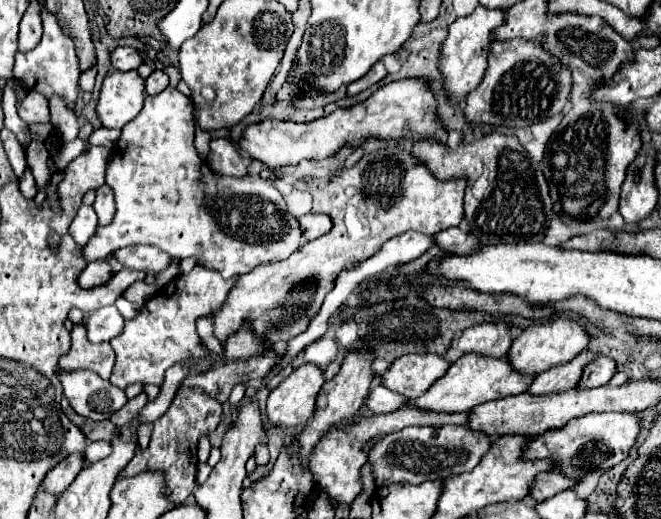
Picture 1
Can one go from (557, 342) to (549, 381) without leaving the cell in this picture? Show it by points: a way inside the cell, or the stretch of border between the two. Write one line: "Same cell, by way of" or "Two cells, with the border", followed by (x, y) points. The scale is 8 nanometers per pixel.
Two cells, with the border (534, 377), (542, 375), (542, 372), (550, 371), (562, 364), (570, 363), (580, 352), (587, 349)

